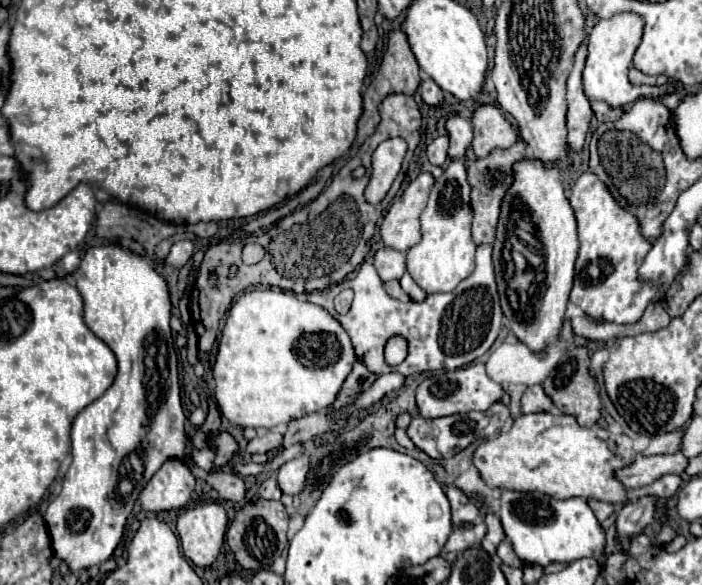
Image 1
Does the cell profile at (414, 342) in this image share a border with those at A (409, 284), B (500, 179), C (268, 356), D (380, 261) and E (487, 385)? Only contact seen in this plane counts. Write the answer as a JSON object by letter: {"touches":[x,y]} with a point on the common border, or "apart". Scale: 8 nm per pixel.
{"A":{"touches":[418,301]},"B":{"touches":[484,244]},"C":{"touches":[337,320]},"D":{"touches":[377,271]},"E":{"touches":[453,369]}}

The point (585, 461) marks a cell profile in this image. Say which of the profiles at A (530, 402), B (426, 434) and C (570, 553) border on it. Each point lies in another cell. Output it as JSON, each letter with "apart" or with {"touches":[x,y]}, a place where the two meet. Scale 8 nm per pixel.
{"A":{"touches":[542,412]},"B":{"touches":[499,431]},"C":{"touches":[544,494]}}

